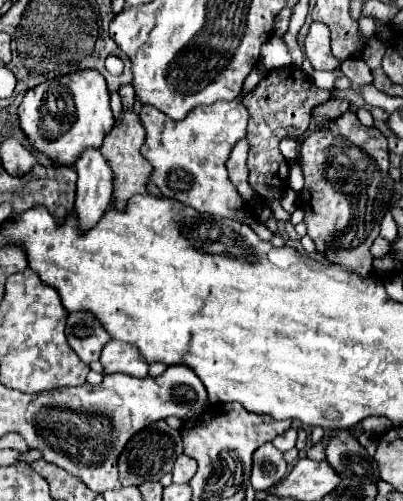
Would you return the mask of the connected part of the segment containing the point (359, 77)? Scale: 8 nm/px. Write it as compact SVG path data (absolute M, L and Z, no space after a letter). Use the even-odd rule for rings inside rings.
M350 59L342 63L342 73L352 81L352 89L358 91L360 85L364 83L372 83L372 71L368 69L364 59Z

